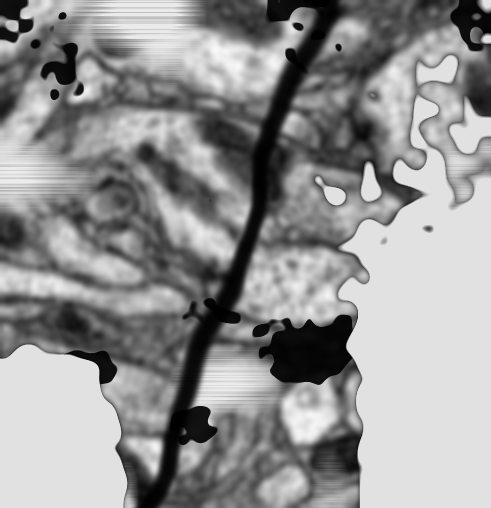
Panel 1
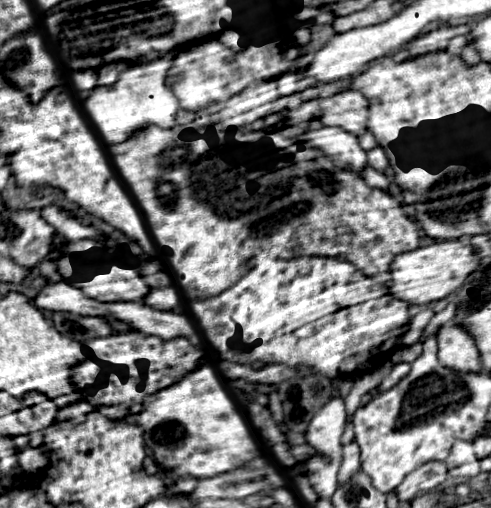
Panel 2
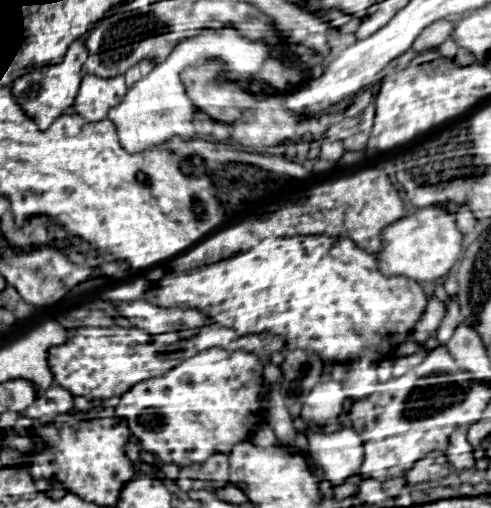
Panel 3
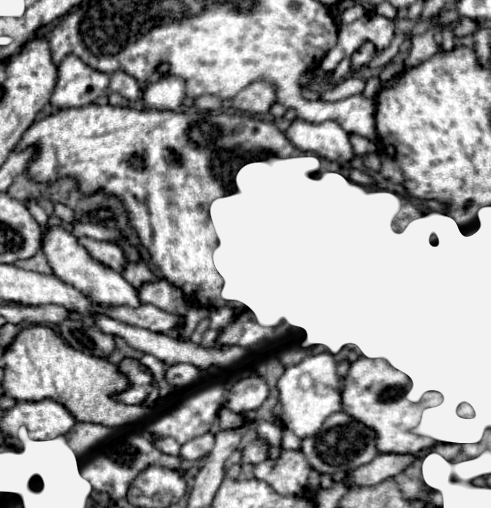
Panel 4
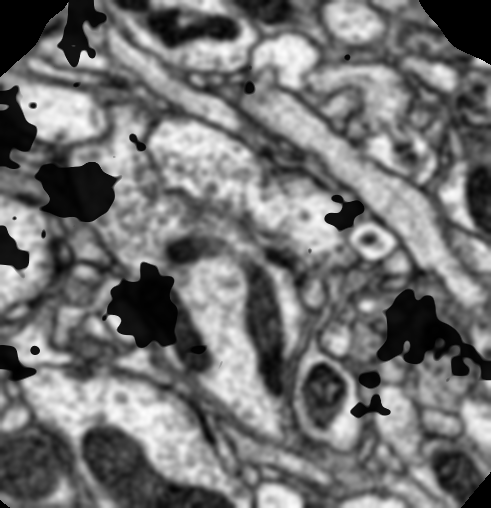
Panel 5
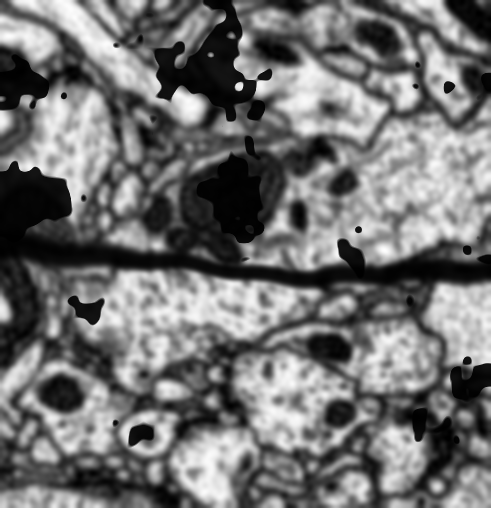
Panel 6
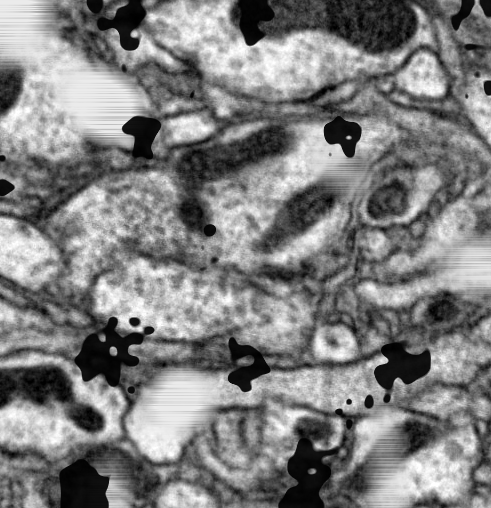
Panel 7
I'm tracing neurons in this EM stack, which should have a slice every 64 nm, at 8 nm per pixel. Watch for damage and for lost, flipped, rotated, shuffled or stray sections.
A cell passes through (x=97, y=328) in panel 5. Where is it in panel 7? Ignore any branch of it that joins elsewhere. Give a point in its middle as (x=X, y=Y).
(x=176, y=105)

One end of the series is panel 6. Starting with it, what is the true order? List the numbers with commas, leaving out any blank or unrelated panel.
6, 3, 2, 4, 1, 7, 5

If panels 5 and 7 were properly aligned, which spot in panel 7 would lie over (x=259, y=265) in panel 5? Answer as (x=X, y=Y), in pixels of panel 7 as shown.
(x=262, y=254)

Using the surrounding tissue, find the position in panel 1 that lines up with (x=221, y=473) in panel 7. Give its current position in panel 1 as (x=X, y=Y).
(x=250, y=462)

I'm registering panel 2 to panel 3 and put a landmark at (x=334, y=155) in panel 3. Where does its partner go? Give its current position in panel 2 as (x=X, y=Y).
(x=321, y=127)

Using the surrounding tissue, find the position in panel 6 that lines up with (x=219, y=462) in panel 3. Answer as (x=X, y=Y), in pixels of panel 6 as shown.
(x=268, y=448)

